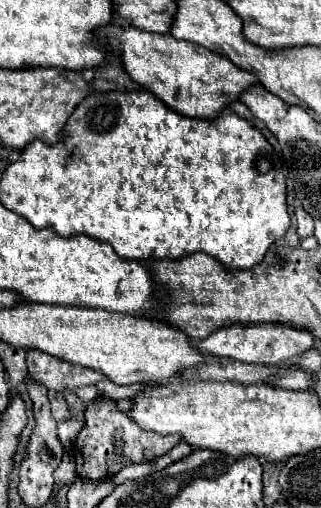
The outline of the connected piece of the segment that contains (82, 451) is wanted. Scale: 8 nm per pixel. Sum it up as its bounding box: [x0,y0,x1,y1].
[73,396,181,480]

